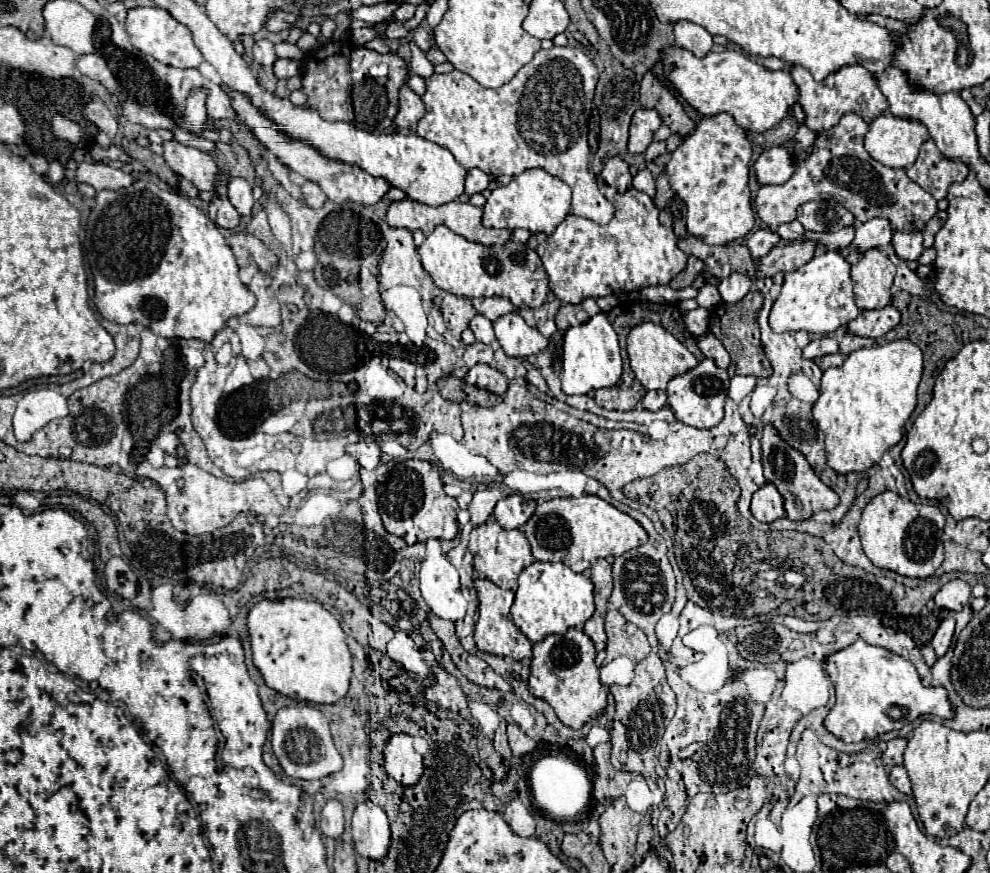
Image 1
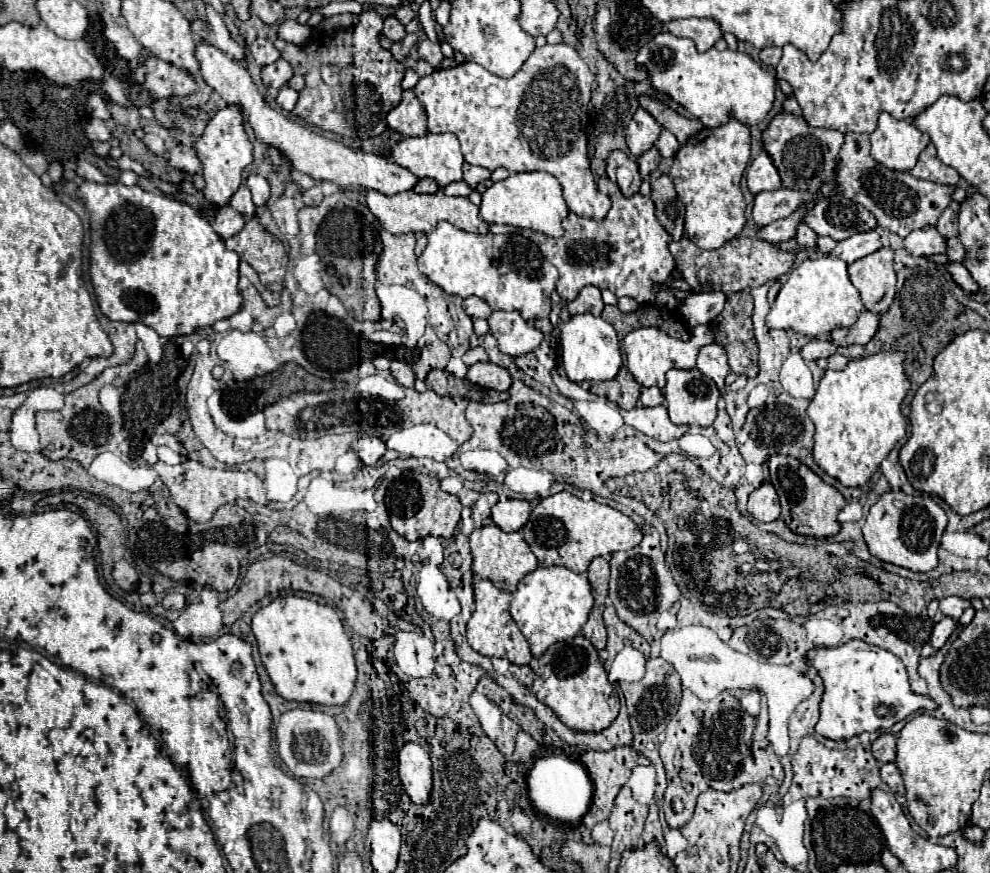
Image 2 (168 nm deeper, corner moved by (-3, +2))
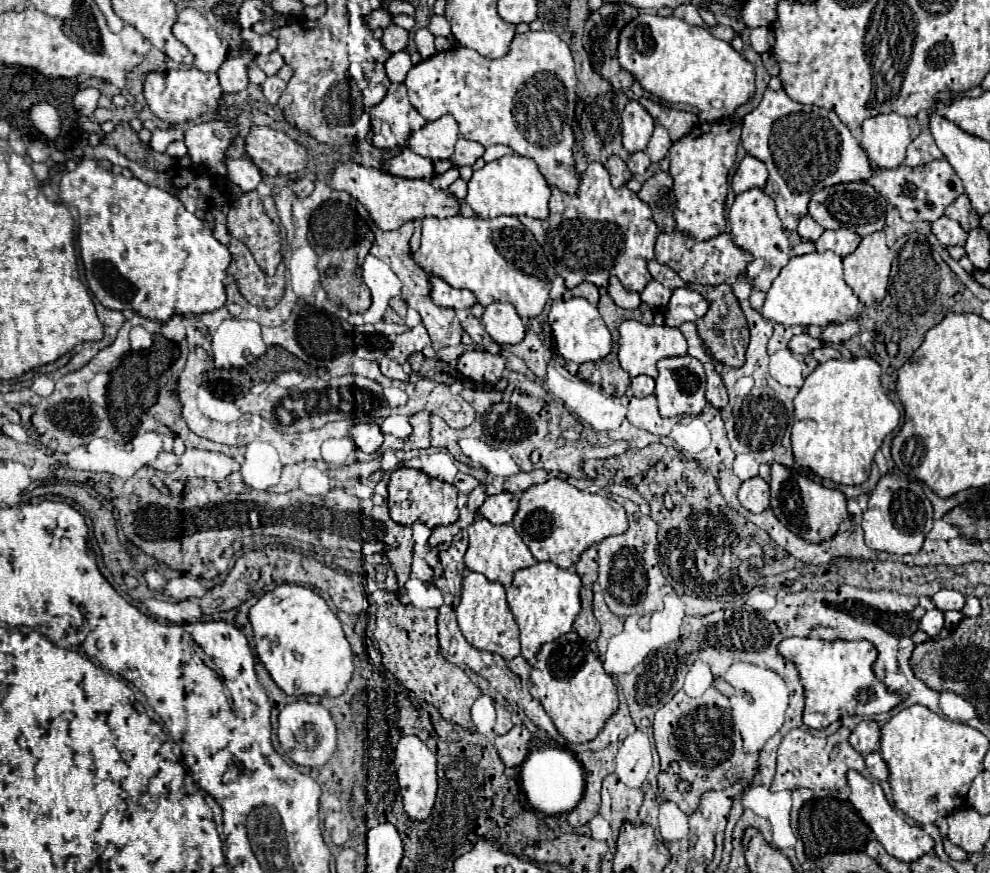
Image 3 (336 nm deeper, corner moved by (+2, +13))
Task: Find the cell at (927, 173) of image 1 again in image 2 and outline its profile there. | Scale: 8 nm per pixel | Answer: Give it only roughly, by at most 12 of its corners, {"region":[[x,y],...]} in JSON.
{"region":[[929,143],[911,175],[943,185],[959,183],[959,173],[939,161]]}

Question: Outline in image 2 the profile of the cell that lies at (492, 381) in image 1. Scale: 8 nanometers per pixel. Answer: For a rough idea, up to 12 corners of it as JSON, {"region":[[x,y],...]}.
{"region":[[475,363],[467,379],[479,387],[507,391],[509,371]]}

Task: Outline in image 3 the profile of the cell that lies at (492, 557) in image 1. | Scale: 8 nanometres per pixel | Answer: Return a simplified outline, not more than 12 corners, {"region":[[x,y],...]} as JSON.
{"region":[[512,524],[468,526],[466,568],[504,588],[536,564]]}

